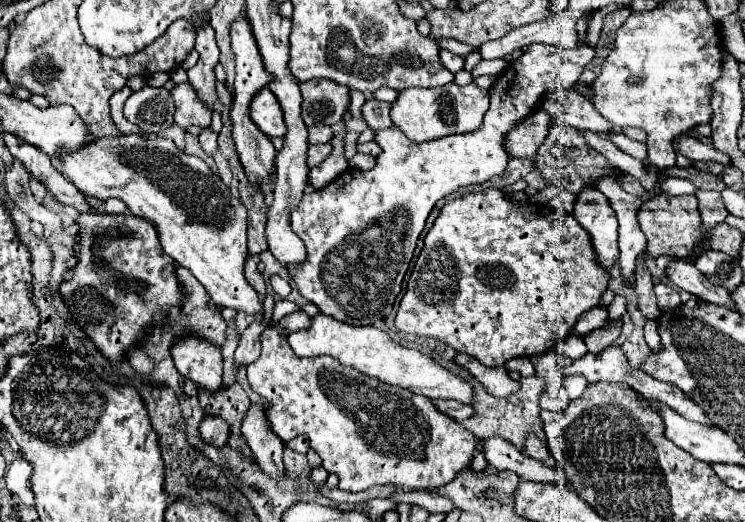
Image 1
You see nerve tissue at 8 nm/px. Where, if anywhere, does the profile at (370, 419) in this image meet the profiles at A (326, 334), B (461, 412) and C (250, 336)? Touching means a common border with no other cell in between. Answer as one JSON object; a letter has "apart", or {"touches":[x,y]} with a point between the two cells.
{"A":{"touches":[358,370]},"B":{"touches":[444,413]},"C":{"touches":[261,347]}}

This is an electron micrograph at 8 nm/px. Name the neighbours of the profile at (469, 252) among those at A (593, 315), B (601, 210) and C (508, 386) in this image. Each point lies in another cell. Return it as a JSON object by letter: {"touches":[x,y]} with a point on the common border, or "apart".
{"A":{"touches":[580,315]},"B":{"touches":[590,240]},"C":{"touches":[480,361]}}

